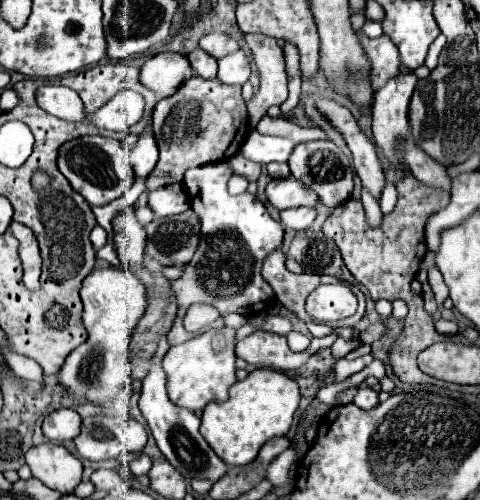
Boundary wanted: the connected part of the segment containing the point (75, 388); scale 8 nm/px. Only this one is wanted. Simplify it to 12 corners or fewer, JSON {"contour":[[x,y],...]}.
{"contour":[[121,268],[81,288],[89,334],[59,370],[69,396],[105,404],[131,382],[145,286]]}

